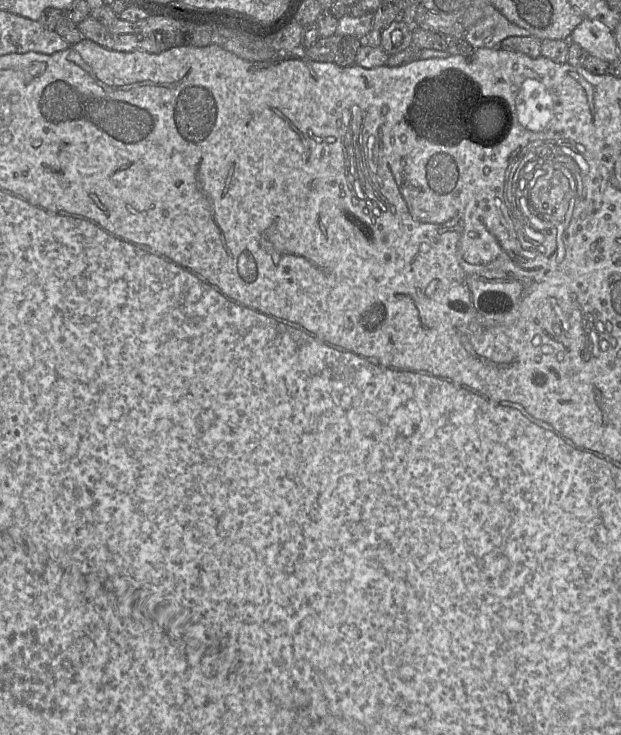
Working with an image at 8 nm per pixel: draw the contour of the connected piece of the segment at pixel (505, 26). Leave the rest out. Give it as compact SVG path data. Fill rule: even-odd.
M493 5L484 9L483 17L464 35L475 49L500 48L501 42L511 36L530 36L530 32L510 22Z

